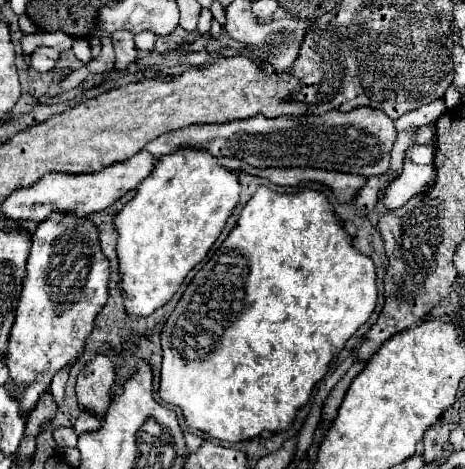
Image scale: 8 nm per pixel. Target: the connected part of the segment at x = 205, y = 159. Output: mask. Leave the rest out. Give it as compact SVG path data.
M182 146L180 150L174 150L174 154L166 154L156 160L152 174L138 186L136 196L116 216L120 286L126 292L124 302L128 314L148 316L178 292L186 274L206 258L208 250L220 236L238 202L238 194L238 174L220 166L218 158L202 148Z

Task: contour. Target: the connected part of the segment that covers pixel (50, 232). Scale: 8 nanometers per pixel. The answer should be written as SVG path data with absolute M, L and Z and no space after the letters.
M54 212L38 224L26 268L28 276L6 348L6 366L16 384L22 414L28 414L38 396L50 388L52 376L82 354L90 326L106 304L110 280L110 264L102 254L98 228L90 218L80 218L74 212Z

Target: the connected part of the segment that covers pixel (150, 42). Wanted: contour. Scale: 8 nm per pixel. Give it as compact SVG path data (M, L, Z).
M146 30L142 34L136 34L136 48L138 50L148 52L148 50L154 48L154 42L156 42L156 34L152 30Z

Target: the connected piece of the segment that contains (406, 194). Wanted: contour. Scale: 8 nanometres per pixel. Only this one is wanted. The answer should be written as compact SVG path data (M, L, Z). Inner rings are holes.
M404 154L404 168L402 174L388 184L386 194L384 194L384 206L388 210L400 208L410 196L424 192L432 182L434 182L434 168L418 168L408 154Z

